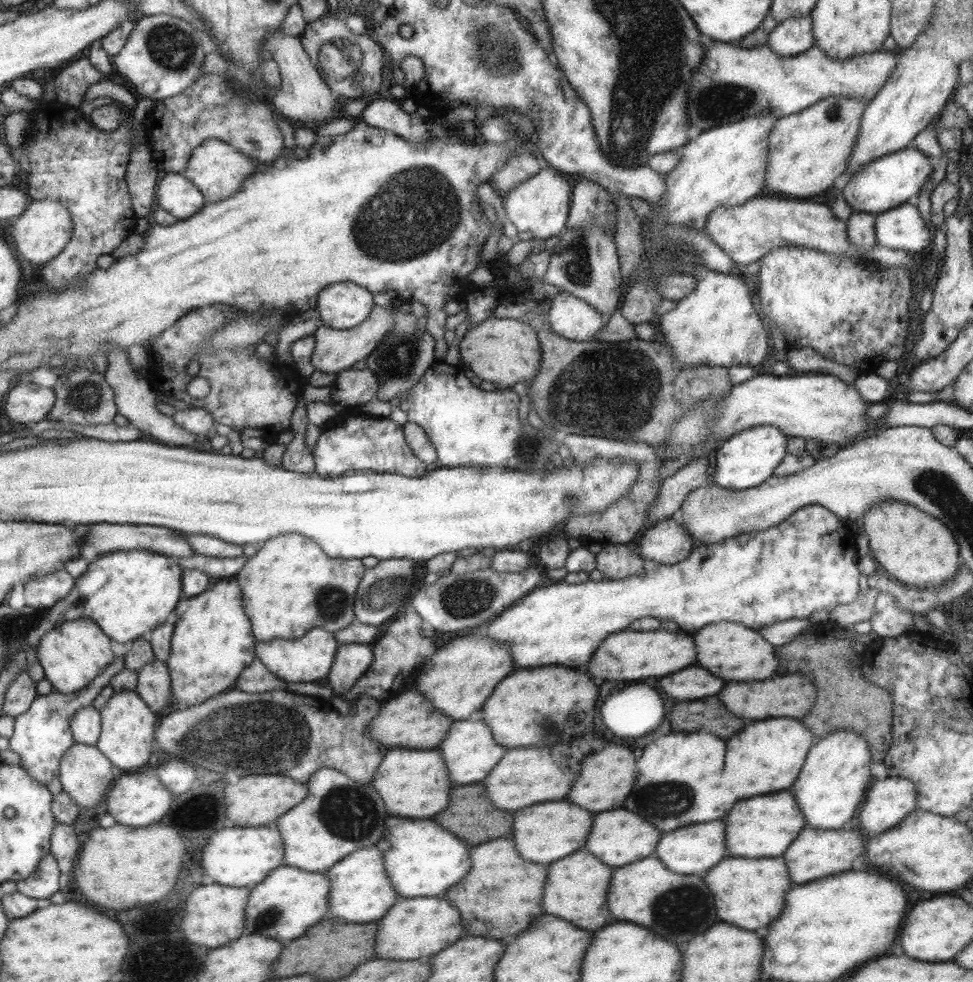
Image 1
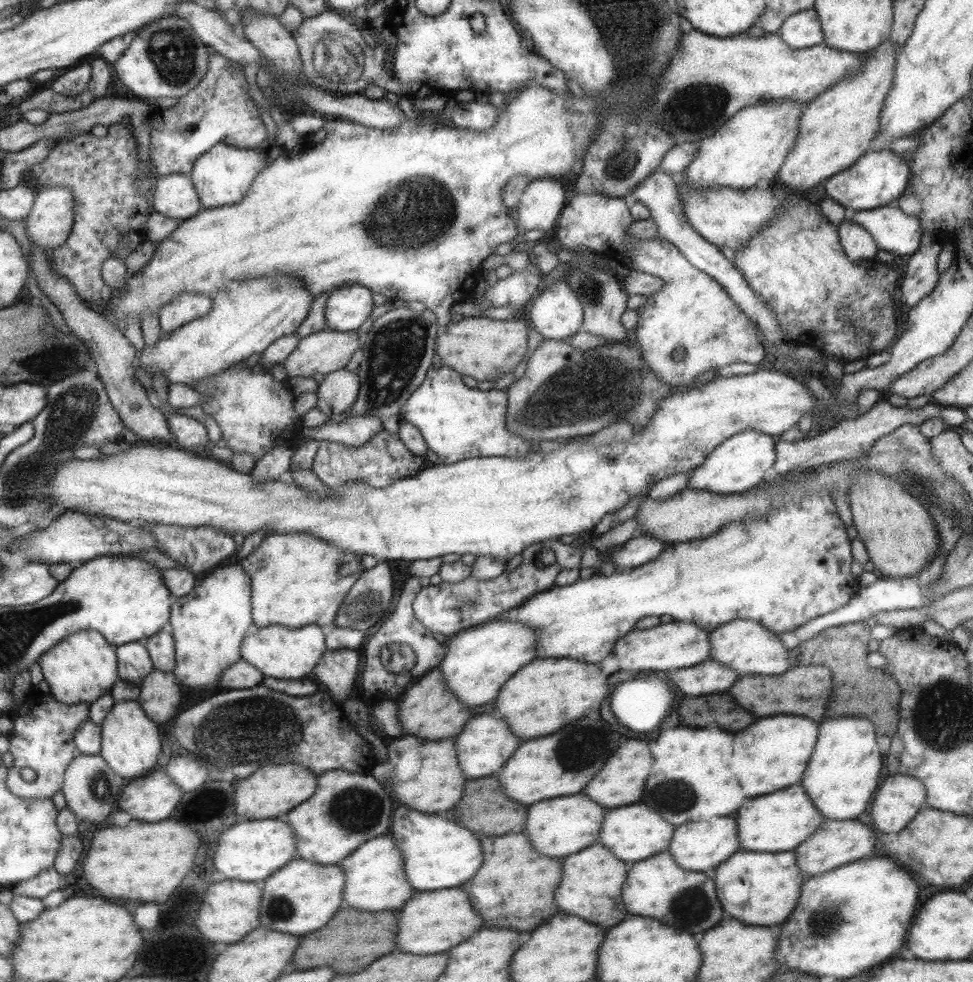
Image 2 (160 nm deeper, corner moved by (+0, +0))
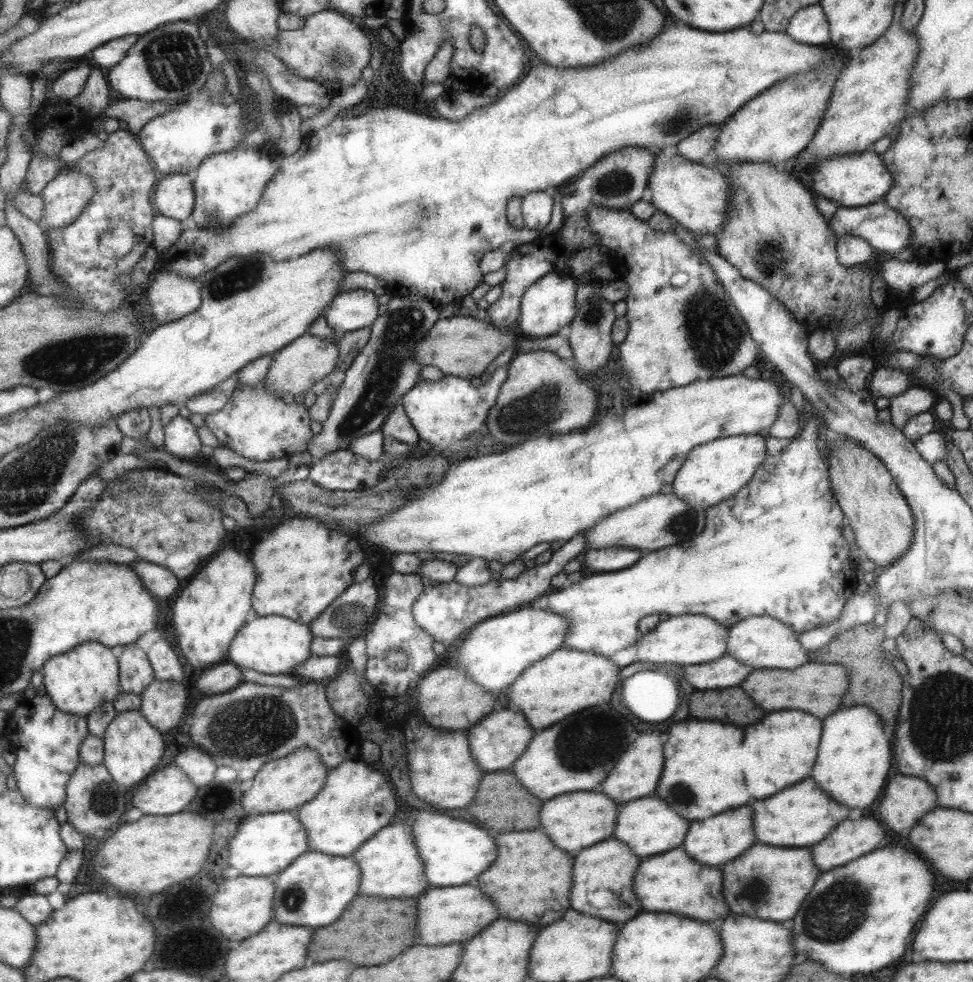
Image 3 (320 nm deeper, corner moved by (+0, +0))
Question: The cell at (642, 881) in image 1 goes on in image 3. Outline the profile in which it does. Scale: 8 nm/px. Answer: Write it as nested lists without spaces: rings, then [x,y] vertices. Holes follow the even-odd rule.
[[[681,847],[666,853],[641,859],[633,875],[633,890],[641,908],[647,912],[675,912],[697,920],[717,920],[727,916],[727,904],[721,890],[721,872],[713,866],[703,866],[693,861]]]

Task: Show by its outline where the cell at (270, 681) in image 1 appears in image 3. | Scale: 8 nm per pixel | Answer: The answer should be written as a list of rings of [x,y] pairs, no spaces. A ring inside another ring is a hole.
[[[221,662],[201,670],[192,690],[216,695],[232,691],[242,682],[240,667],[231,662]]]

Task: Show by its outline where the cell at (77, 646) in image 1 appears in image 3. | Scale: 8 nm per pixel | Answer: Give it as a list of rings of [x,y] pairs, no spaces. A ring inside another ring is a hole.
[[[87,641],[48,658],[42,666],[42,684],[55,709],[63,714],[87,717],[104,703],[113,703],[120,693],[118,658],[99,642]]]

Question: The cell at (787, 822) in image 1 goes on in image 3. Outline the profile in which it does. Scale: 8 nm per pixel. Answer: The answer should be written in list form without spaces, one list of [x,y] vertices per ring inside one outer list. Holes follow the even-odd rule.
[[[810,776],[765,800],[755,800],[751,806],[753,806],[753,830],[756,842],[773,846],[811,848],[851,814],[849,808],[829,797]]]

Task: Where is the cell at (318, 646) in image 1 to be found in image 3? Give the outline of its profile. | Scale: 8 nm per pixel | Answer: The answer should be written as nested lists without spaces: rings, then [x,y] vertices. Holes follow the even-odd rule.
[[[274,614],[256,615],[241,625],[229,643],[226,656],[228,662],[240,668],[251,668],[263,674],[287,674],[311,655],[309,643],[312,638],[308,625]]]

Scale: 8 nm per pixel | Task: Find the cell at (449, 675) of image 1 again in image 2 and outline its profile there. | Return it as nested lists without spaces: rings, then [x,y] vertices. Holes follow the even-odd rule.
[[[498,617],[457,632],[451,638],[439,669],[445,686],[459,699],[459,704],[463,702],[463,706],[473,708],[491,702],[507,679],[536,657],[538,637],[529,627],[519,621]]]

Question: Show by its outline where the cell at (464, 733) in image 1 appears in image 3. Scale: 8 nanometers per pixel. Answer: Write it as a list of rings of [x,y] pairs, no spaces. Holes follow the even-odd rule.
[[[515,708],[490,711],[468,731],[468,743],[472,757],[485,773],[510,769],[525,747],[531,742],[535,730],[528,725],[527,719]]]

